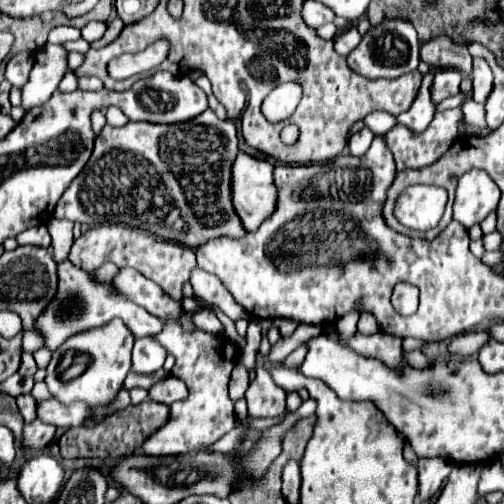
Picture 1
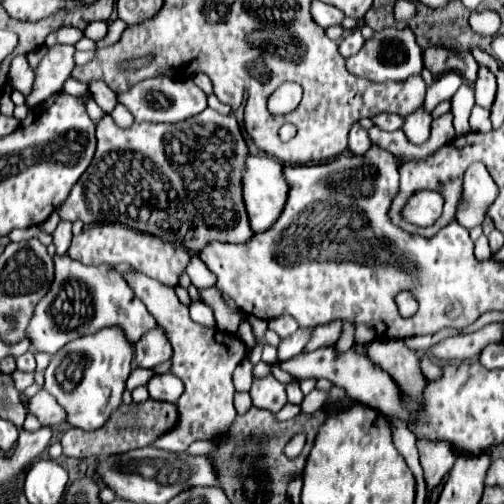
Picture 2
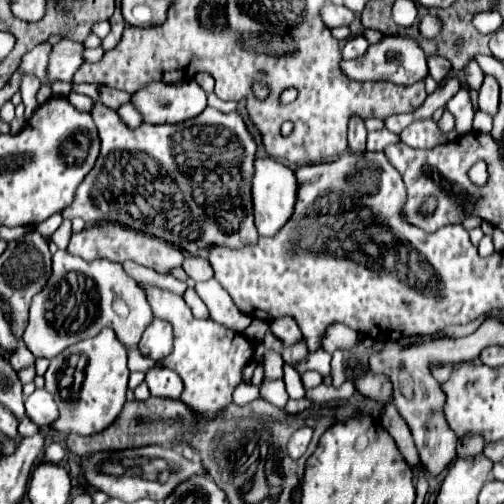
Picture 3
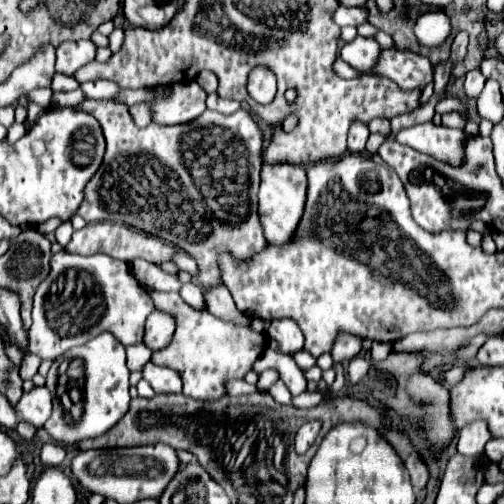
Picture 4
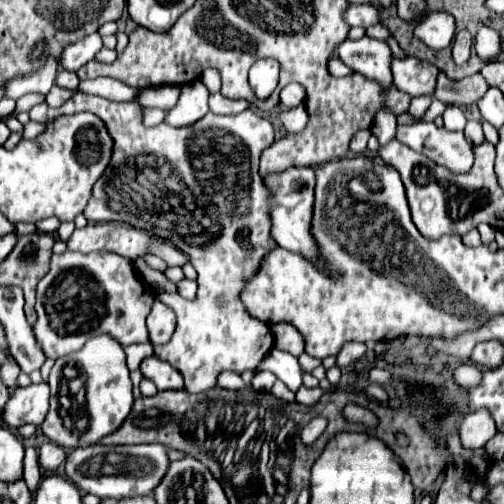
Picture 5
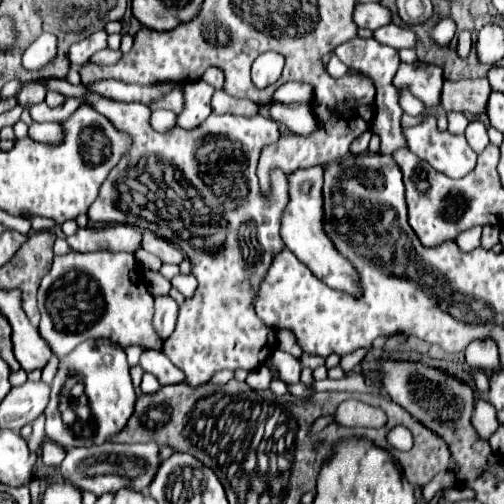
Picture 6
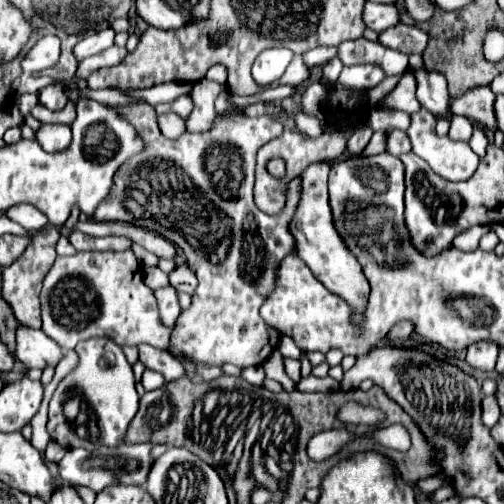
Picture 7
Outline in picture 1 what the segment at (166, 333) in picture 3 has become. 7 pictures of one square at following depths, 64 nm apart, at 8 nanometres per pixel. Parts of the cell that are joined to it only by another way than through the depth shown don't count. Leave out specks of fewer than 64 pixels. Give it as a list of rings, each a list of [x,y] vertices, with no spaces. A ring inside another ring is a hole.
[[[140,338],[132,350],[132,368],[134,374],[154,374],[162,368],[166,360],[166,350],[152,338]]]

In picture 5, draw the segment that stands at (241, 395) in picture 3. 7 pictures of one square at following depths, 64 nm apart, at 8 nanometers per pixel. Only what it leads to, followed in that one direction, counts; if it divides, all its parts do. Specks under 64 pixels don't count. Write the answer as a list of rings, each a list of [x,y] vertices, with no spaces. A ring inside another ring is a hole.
[[[222,372],[218,378],[218,386],[224,390],[242,390],[242,388],[252,388],[250,384],[246,384],[236,372]]]

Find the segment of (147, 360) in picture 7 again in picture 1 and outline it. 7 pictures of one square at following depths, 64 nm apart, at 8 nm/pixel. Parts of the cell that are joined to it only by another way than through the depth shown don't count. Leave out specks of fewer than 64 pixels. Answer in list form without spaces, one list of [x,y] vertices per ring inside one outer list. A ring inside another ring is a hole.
[[[168,376],[166,380],[162,380],[150,388],[150,398],[154,402],[160,402],[166,406],[170,406],[172,402],[184,400],[184,396],[188,396],[188,388],[184,386],[182,380],[174,378],[174,376]]]

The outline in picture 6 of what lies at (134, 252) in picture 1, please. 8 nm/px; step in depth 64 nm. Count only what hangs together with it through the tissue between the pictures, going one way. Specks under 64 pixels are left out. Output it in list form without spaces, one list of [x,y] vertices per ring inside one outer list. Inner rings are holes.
[[[110,224],[102,228],[80,228],[74,236],[66,238],[70,248],[76,252],[136,252],[142,248],[142,234],[134,226]]]

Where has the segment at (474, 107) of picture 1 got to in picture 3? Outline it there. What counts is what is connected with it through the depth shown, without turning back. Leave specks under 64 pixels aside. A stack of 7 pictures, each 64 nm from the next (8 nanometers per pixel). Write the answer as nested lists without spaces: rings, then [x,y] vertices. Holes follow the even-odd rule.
[[[482,110],[474,112],[474,130],[476,132],[490,132],[492,130],[492,116],[484,114]]]

